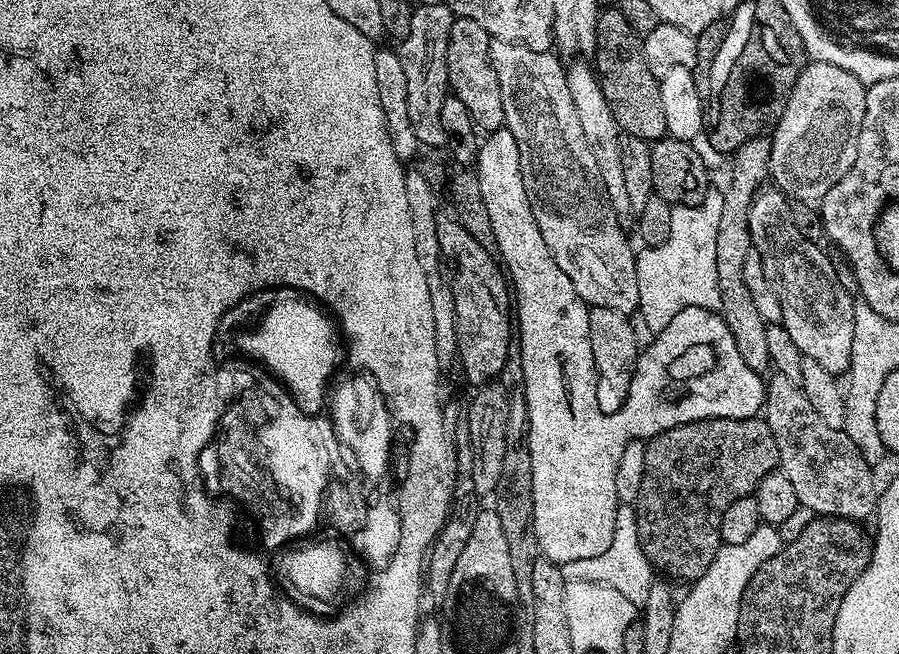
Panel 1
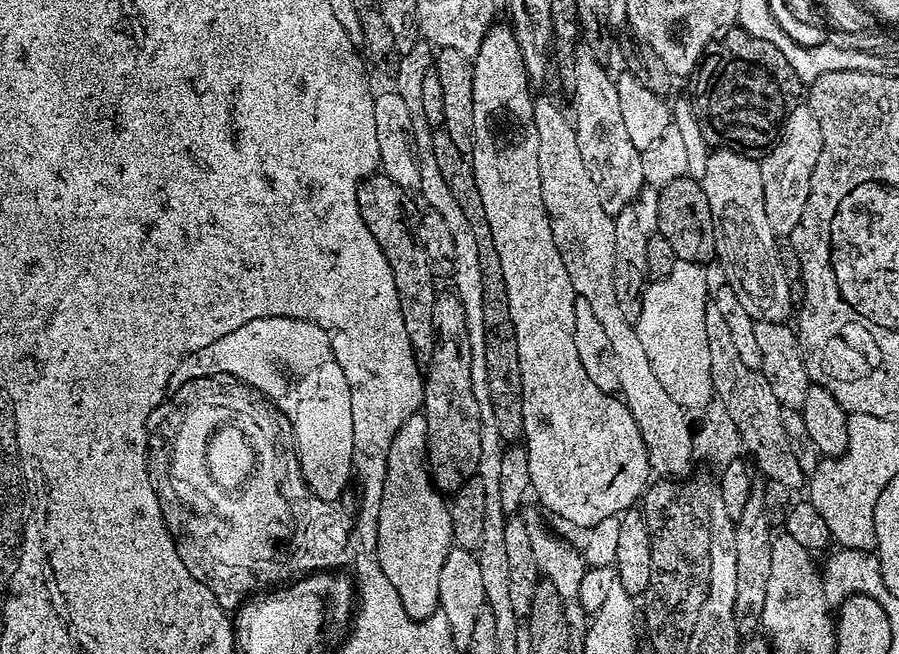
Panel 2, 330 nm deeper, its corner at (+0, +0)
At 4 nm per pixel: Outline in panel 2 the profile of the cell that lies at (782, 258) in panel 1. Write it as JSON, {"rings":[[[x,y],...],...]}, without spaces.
{"rings":[[[712,150],[708,153],[708,161],[706,162],[706,174],[701,178],[700,184],[704,188],[706,194],[706,202],[710,202],[710,214],[714,218],[714,234],[716,235],[716,254],[715,259],[720,260],[720,268],[724,271],[723,279],[732,287],[734,294],[738,294],[738,302],[742,302],[742,306],[746,310],[746,314],[750,314],[753,320],[765,320],[766,322],[784,322],[789,319],[788,315],[793,315],[794,303],[790,296],[790,283],[786,280],[786,273],[782,268],[782,262],[778,256],[778,237],[775,230],[770,226],[770,221],[766,219],[766,206],[764,205],[764,195],[762,194],[762,170],[759,163],[751,155],[742,152],[733,152],[731,150]]]}

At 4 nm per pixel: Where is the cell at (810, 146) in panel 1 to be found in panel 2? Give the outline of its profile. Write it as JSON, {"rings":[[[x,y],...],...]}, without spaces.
{"rings":[[[797,103],[791,114],[780,126],[780,135],[759,161],[762,170],[762,194],[766,206],[766,219],[777,237],[791,237],[794,226],[802,218],[806,198],[810,194],[810,180],[814,166],[818,166],[818,154],[822,154],[822,130],[818,118],[808,109],[807,103]]]}

